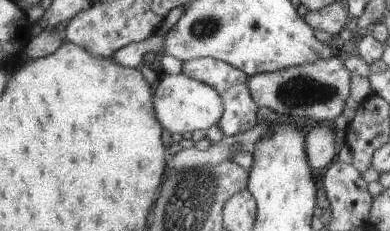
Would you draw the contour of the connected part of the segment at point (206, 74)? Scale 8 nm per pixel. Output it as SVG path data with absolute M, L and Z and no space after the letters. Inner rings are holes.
M209 56L185 60L180 66L180 72L184 76L211 86L221 96L224 110L217 125L223 136L240 134L251 129L256 124L255 112L258 107L255 105L253 99L251 99L250 91L247 87L248 75L245 75L243 71Z

